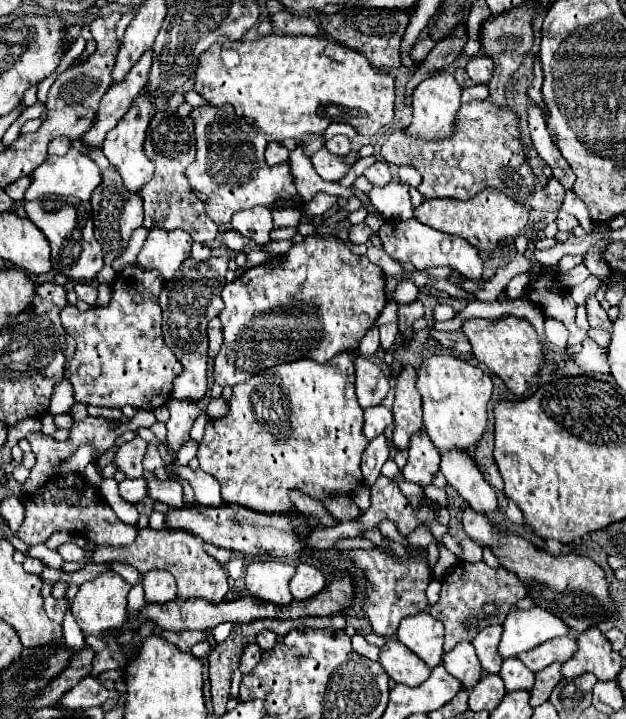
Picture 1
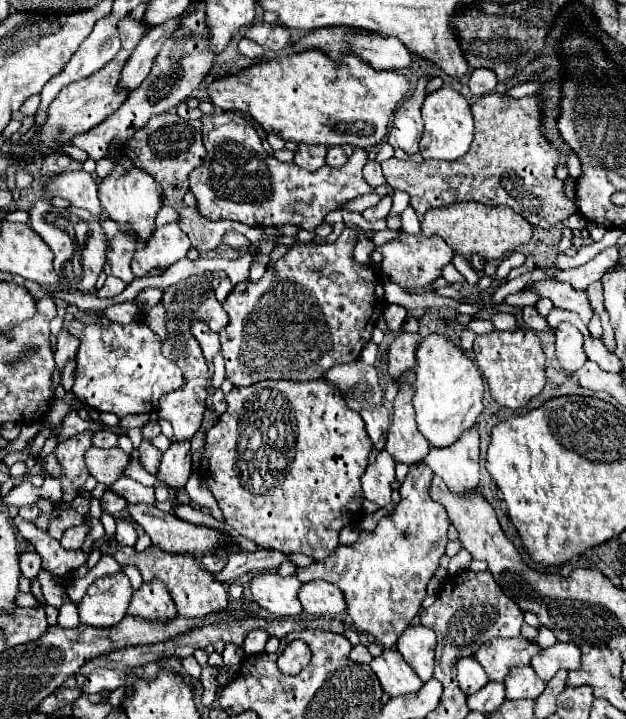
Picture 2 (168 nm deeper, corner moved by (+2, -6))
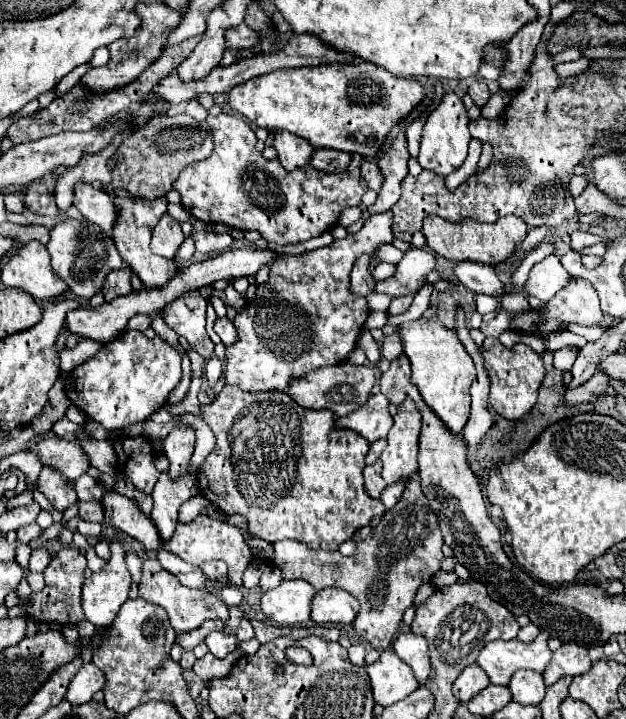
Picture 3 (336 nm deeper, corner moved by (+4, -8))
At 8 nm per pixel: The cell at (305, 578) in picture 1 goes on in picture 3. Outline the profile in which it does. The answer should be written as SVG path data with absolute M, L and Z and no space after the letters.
M326 587L312 599L312 621L318 625L350 625L358 613L358 601L344 589Z

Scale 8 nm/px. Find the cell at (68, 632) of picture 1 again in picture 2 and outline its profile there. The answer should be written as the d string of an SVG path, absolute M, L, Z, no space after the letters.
M66 601L60 607L60 615L58 615L58 625L62 627L76 627L80 623L78 619L78 607L72 601Z

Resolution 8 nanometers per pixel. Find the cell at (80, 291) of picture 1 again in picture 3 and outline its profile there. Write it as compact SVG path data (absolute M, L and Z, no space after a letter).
M134 315L126 325L126 329L138 329L138 331L146 331L148 327L150 327L150 317L148 315Z

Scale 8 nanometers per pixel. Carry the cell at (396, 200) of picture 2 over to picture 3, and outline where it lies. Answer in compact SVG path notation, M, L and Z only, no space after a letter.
M384 211L370 215L358 233L336 239L330 247L320 247L292 257L276 257L270 267L270 279L256 285L256 297L246 301L246 305L236 313L234 327L238 331L238 341L226 347L226 383L244 391L288 391L294 379L300 379L318 367L348 361L370 313L366 297L350 291L350 269L362 253L372 255L380 243L390 243L392 239L392 211Z

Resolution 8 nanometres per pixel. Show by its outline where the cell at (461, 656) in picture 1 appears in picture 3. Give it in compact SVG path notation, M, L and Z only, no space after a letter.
M474 663L474 665L468 665L462 669L462 673L458 675L458 679L454 681L454 695L462 701L462 703L468 703L478 691L482 691L484 687L488 687L490 681L488 681L488 675Z

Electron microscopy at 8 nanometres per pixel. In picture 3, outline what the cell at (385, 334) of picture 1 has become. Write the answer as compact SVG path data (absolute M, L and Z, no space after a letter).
M410 295L410 297L398 297L398 299L392 299L388 313L390 313L390 315L400 315L400 313L404 313L404 311L410 307L412 299L414 299L414 295Z

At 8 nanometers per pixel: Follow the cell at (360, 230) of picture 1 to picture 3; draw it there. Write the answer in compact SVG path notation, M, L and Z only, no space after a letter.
M360 255L354 263L352 275L350 275L350 289L362 297L370 295L374 291L376 281L370 275L370 255Z

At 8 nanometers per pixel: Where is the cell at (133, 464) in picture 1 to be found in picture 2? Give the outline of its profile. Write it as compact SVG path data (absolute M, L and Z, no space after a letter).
M90 447L84 453L84 461L88 463L88 473L104 485L112 485L116 479L124 475L124 467L128 465L130 457L120 451L118 447L112 449L98 449Z

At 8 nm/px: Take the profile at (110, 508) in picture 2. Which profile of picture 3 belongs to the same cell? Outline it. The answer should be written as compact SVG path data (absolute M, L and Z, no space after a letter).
M80 501L80 519L102 523L104 521L104 505L100 501L86 501L86 503Z

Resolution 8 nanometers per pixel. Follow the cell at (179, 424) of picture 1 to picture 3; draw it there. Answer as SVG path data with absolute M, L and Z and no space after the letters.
M162 471L158 477L158 483L152 491L154 507L152 507L152 521L158 527L158 533L164 541L168 541L174 533L174 525L178 519L178 509L184 501L188 501L192 495L200 495L196 477L190 475L178 475L172 477L170 471Z

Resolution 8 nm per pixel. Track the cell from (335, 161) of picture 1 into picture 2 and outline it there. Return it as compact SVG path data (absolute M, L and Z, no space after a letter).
M298 143L294 151L294 163L306 171L316 171L326 165L326 147L308 147L306 143Z

